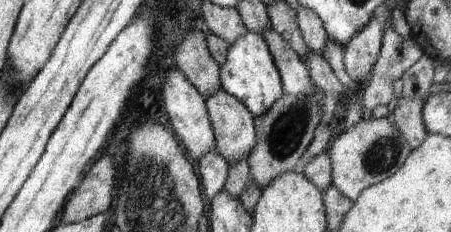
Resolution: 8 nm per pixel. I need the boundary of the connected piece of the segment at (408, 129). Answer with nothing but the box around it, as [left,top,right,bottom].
[392,97,428,150]

